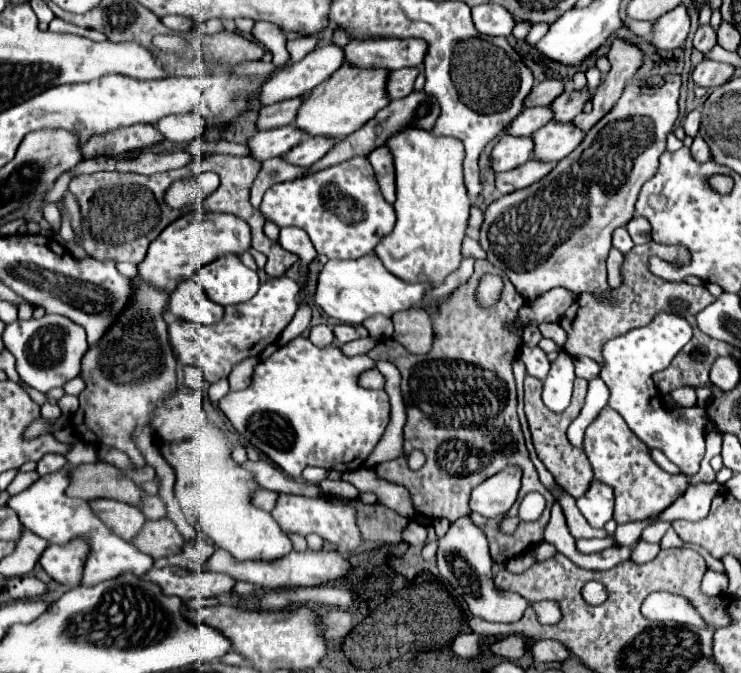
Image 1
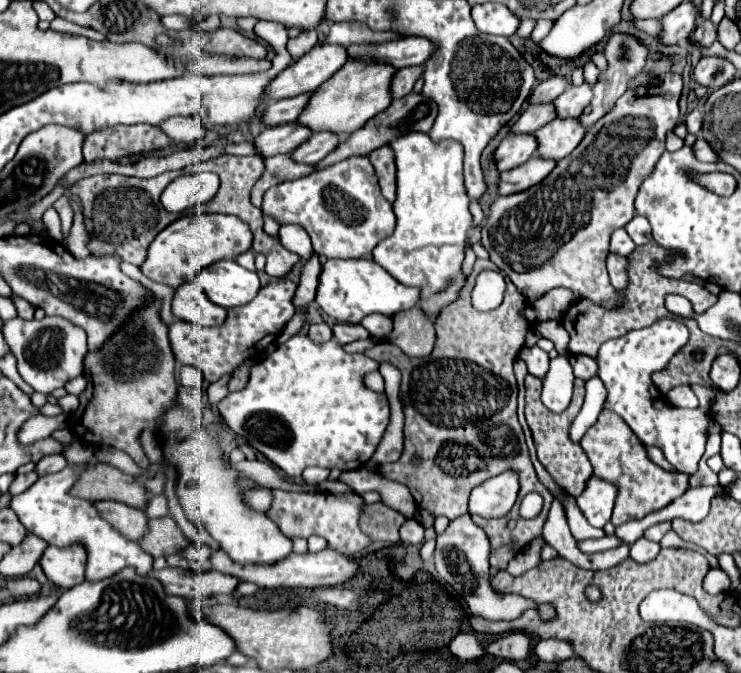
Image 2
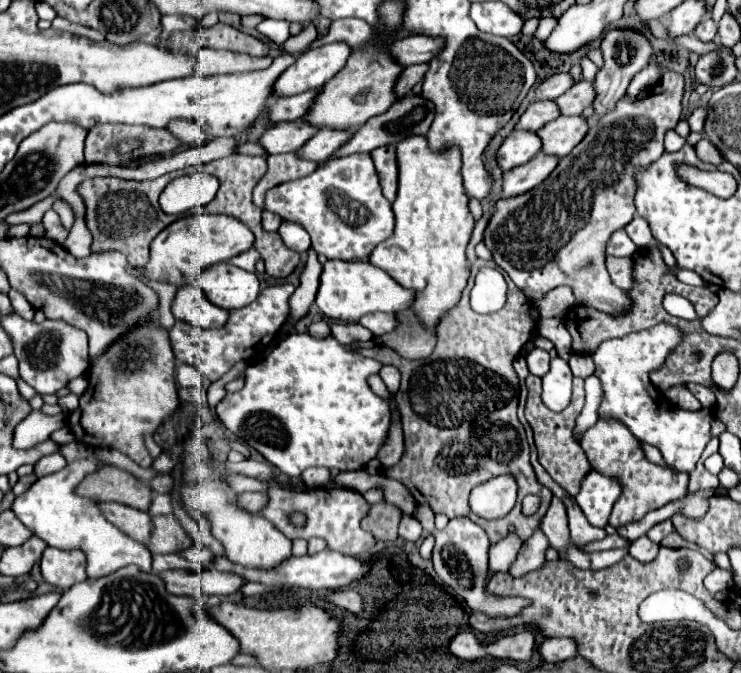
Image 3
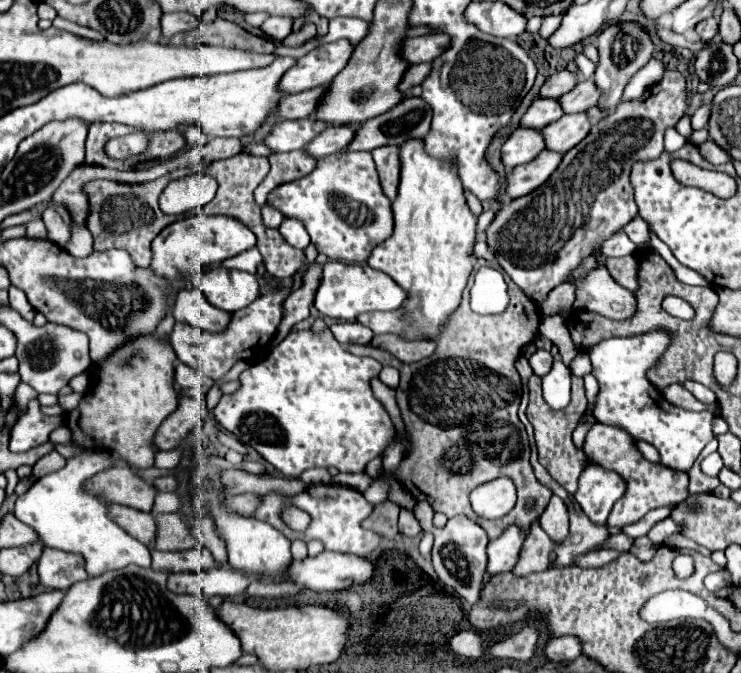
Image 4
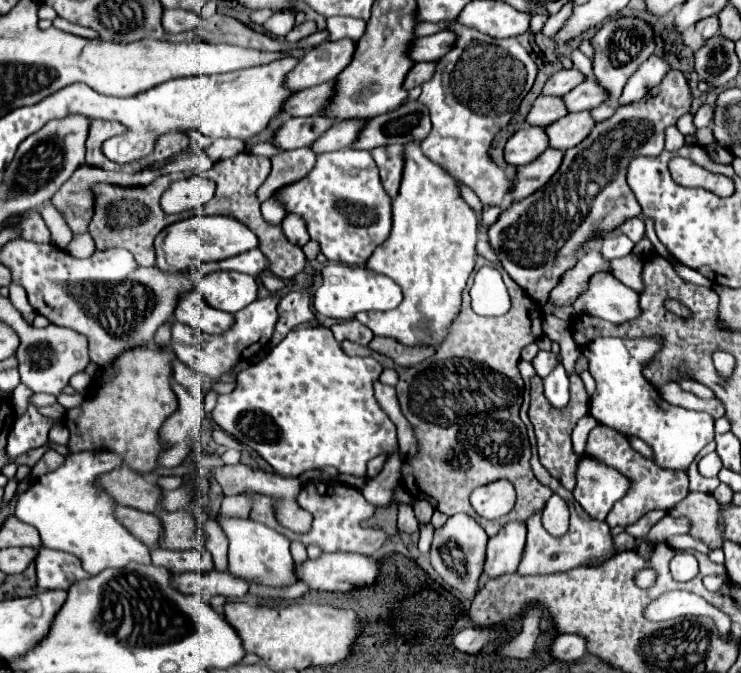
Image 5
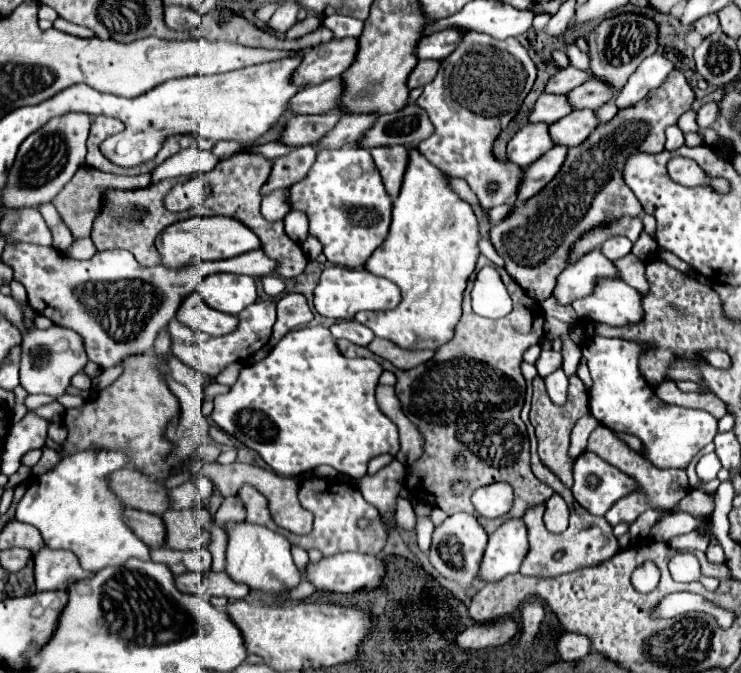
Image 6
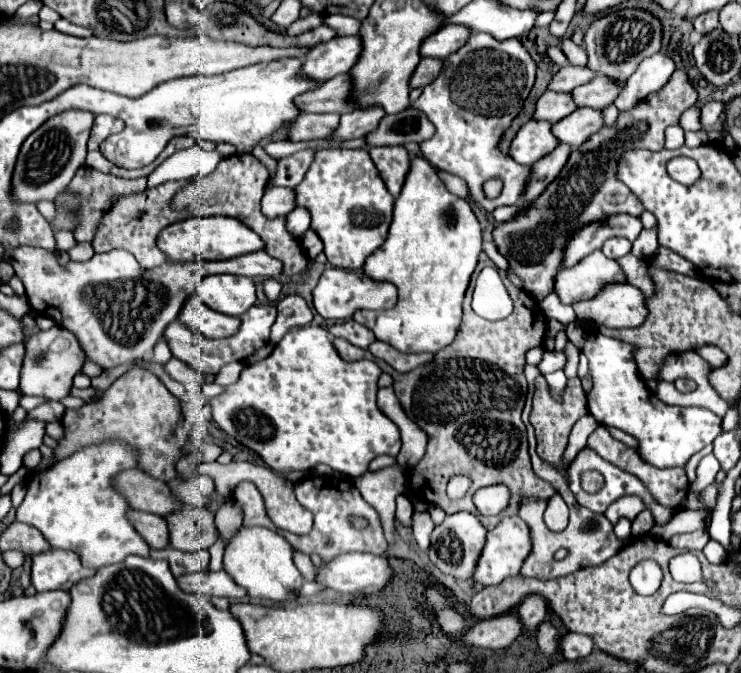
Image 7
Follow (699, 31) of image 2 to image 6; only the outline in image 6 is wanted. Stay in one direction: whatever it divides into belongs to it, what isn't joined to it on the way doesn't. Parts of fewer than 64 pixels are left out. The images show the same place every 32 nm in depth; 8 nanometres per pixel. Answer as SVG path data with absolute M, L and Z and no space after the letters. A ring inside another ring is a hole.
M716 14L704 16L704 18L696 20L694 28L696 28L696 32L700 32L704 38L708 38L712 32L716 32L716 30L720 28L720 24L718 24L718 16L716 16Z

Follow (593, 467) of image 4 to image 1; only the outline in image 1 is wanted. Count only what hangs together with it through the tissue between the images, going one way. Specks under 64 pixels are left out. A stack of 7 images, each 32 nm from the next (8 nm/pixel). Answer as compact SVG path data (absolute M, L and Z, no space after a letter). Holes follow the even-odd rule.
M592 482L590 490L576 500L582 516L592 528L604 528L614 512L614 492L602 482Z

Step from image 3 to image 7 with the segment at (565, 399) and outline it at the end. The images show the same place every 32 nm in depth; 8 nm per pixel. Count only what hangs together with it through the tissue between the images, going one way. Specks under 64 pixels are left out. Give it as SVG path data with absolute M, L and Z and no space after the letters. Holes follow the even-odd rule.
M556 370L556 372L548 374L546 376L546 382L548 382L548 388L550 388L552 398L560 402L562 400L562 394L564 394L564 388L566 388L566 382L568 382L564 370Z

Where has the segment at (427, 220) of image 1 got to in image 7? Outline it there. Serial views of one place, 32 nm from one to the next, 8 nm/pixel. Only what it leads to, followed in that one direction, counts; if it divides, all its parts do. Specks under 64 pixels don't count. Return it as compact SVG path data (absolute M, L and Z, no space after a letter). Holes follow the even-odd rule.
M414 156L404 190L394 202L394 220L388 238L364 264L368 276L390 280L398 288L398 304L380 312L358 310L354 320L368 326L378 340L392 344L400 352L436 354L456 338L464 292L480 252L480 224L470 204L446 190L432 164Z

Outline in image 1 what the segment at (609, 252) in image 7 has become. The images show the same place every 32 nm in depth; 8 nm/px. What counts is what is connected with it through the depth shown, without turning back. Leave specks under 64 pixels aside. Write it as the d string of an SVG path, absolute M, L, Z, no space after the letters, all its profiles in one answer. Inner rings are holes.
M624 226L614 230L614 240L612 240L612 246L614 246L614 248L618 248L622 254L626 254L626 252L634 246L634 242L632 242L632 238L630 238L630 234L628 234L628 230L626 230Z

